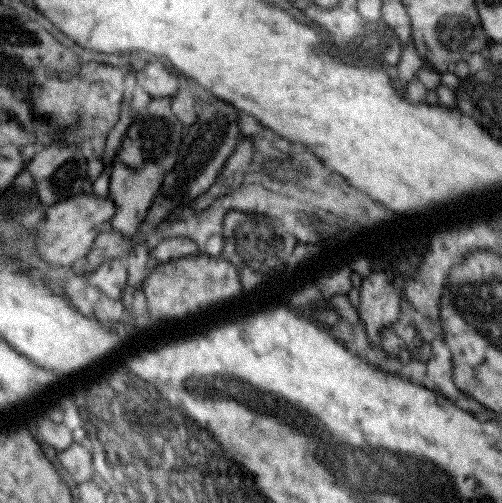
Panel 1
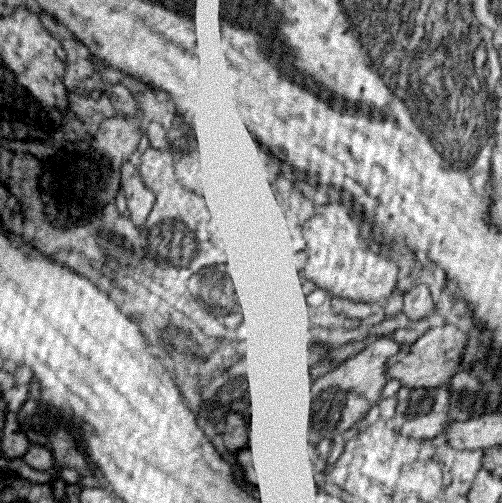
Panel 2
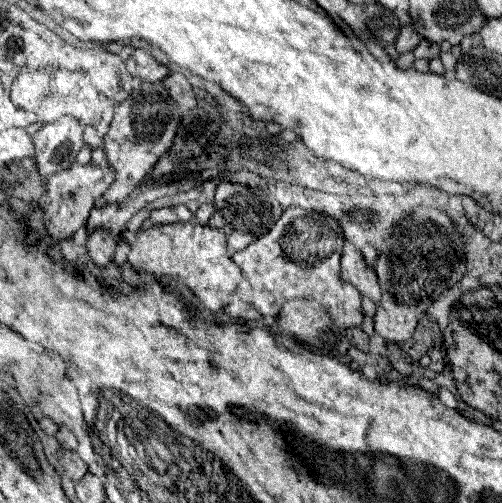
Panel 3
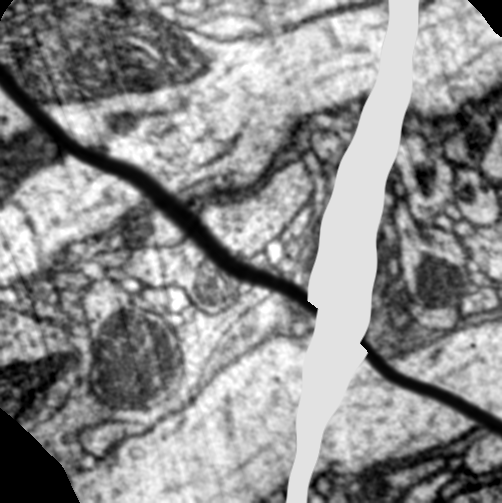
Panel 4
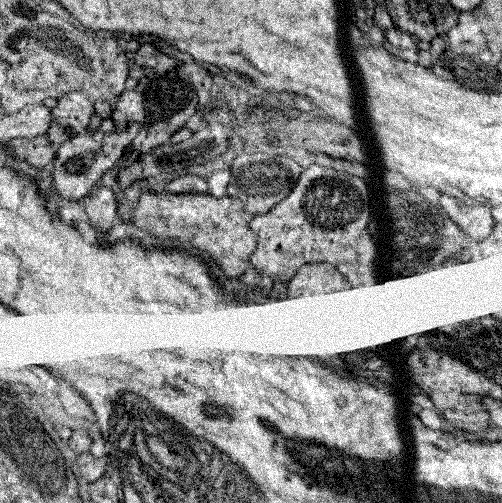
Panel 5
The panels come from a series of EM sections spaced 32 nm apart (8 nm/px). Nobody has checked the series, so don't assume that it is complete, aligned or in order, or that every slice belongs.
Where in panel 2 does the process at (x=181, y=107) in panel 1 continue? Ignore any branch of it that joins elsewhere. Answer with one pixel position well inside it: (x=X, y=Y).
(x=235, y=437)

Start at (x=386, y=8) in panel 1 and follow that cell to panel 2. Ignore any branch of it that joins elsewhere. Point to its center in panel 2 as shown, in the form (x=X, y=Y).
(x=13, y=441)

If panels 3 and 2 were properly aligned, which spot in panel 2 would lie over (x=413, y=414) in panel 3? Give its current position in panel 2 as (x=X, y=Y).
(x=130, y=46)

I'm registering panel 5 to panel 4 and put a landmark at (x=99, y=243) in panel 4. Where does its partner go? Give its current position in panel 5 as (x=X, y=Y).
(x=383, y=375)

